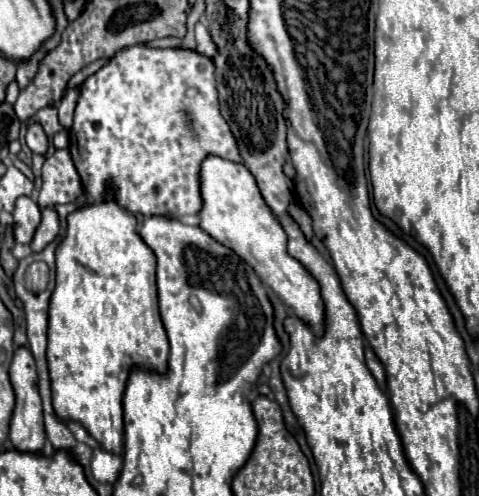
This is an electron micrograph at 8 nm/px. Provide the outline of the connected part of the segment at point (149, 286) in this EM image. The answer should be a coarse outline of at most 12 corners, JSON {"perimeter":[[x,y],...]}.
{"perimeter":[[76,207],[56,249],[54,411],[122,455],[132,367],[166,371],[136,217]]}

